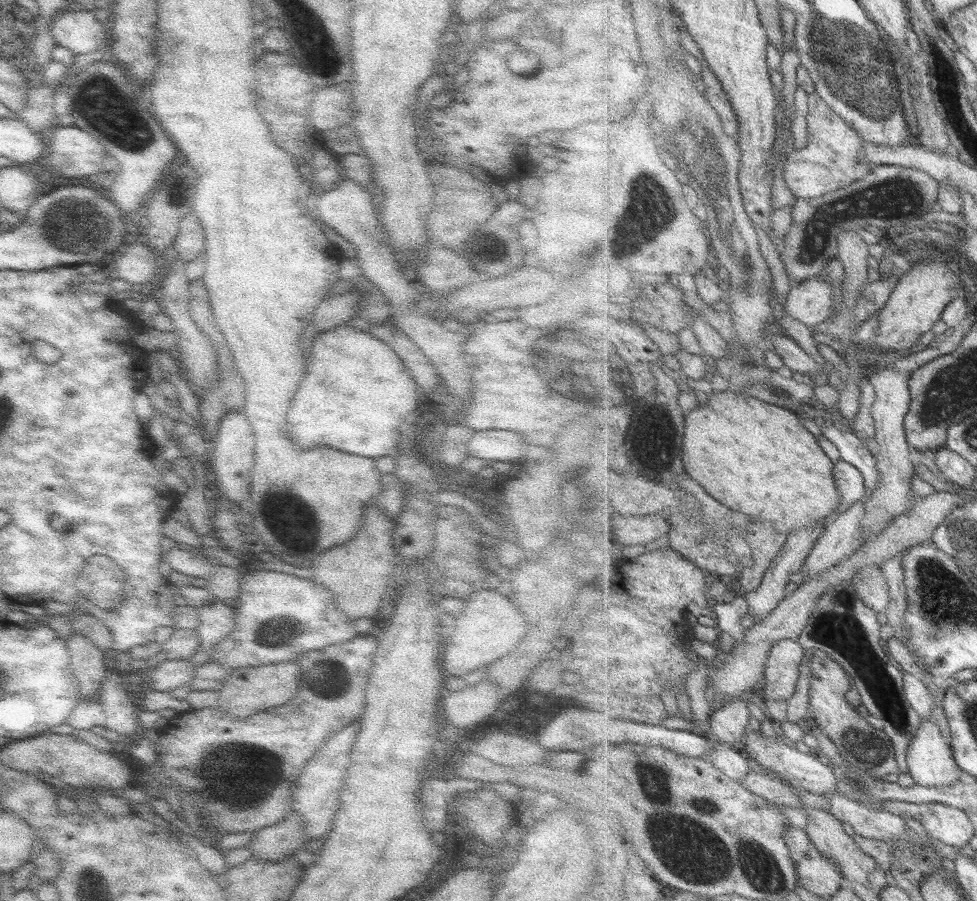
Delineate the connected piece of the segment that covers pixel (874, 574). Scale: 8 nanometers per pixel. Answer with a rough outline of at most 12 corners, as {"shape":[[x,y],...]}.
{"shape":[[882,566],[859,570],[853,582],[870,608],[886,614],[892,597]]}

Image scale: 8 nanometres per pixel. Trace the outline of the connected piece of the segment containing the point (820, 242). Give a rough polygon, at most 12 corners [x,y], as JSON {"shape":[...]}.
{"shape":[[923,170],[870,176],[798,199],[781,241],[790,280],[822,276],[841,232],[890,232],[939,209]]}

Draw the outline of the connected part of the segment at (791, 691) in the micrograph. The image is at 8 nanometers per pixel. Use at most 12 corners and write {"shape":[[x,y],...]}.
{"shape":[[797,639],[773,646],[763,702],[796,696],[806,656]]}

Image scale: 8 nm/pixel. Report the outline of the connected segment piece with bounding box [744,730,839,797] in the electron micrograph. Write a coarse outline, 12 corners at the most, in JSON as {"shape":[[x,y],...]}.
{"shape":[[748,731],[744,752],[797,790],[839,790],[834,766]]}

